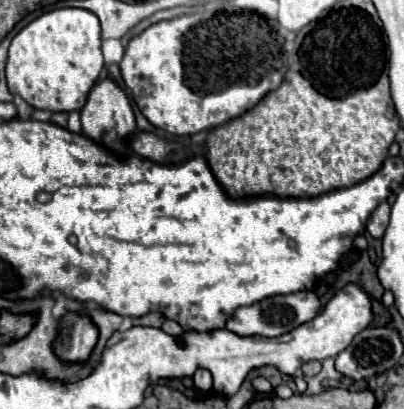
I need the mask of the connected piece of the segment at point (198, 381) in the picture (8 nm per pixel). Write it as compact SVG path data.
M195 371L193 381L195 381L195 387L201 391L209 391L213 387L213 377L209 371Z

